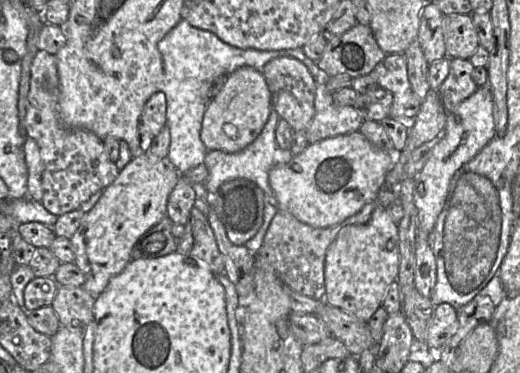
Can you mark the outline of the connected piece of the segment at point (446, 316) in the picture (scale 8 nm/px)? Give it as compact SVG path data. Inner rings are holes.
M449 303L436 305L428 325L425 343L431 349L441 349L457 329L457 310Z

